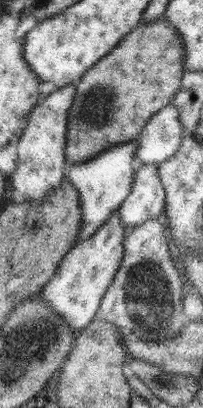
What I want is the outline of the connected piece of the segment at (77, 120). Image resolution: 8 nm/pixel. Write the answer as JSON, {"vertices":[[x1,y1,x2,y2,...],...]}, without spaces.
{"vertices":[[162,16,154,22,149,22,148,24,141,22,138,24,137,27,124,36,124,38,120,40,120,42,106,56,103,56,98,62,96,62,96,64,93,64,92,68,89,68,78,80,75,99,73,100,72,106,68,109,66,127,66,138,68,142,65,144,64,150,67,165,70,166,77,162,86,162,87,160,94,159,94,157,102,153,102,151,106,151,107,148,112,148,117,144,120,145,135,142,139,138,142,129,146,126,148,119,153,114,156,114,156,112,158,112,162,107,171,104,173,96,179,91,180,86,182,86,181,78,185,73,183,70,183,58,183,40,181,39,179,32,169,24,167,18]]}

